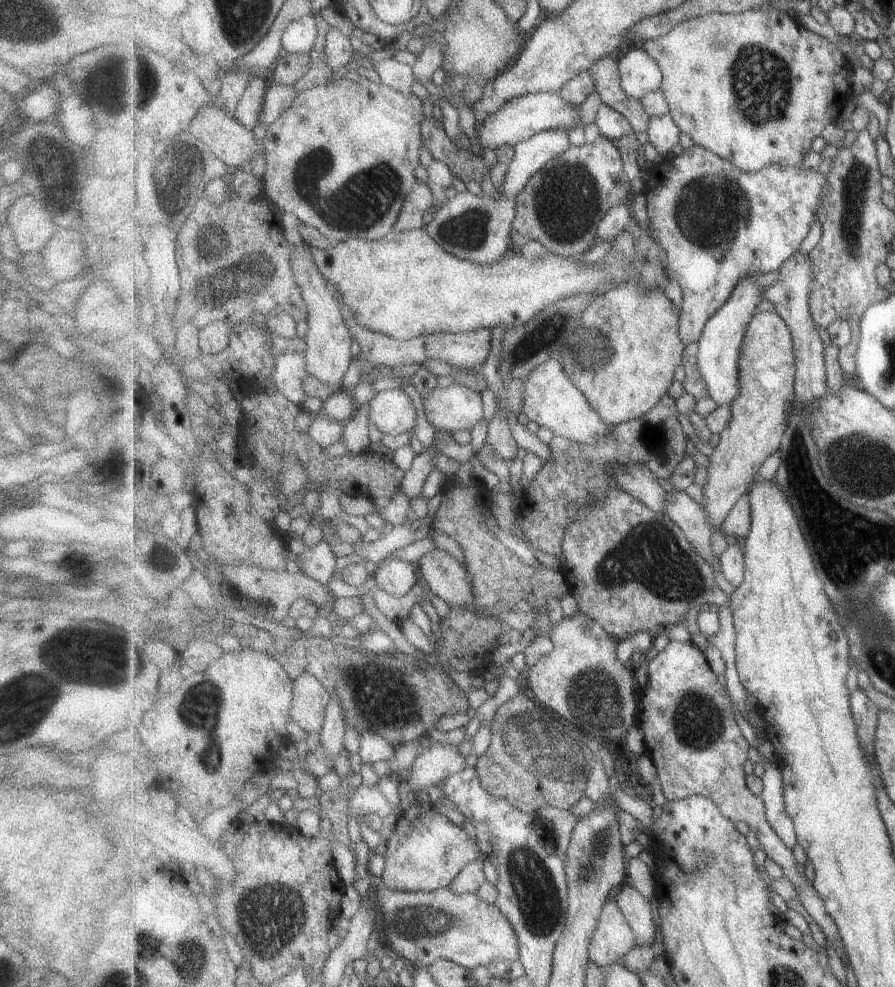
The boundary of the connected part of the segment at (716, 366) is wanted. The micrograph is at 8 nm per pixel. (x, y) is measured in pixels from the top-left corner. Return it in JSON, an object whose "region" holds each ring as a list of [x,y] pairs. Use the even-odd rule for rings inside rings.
{"region":[[[750,275],[734,290],[733,296],[715,313],[715,316],[705,325],[698,341],[699,368],[706,382],[708,395],[721,405],[731,405],[740,396],[740,361],[741,347],[748,330],[749,323],[755,315],[755,308],[764,298],[757,275]]]}

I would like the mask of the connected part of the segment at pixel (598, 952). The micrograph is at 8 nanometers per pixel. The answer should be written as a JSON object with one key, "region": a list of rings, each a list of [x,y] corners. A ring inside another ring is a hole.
{"region":[[[614,894],[606,902],[589,947],[589,956],[603,970],[627,956],[638,945],[637,935]]]}

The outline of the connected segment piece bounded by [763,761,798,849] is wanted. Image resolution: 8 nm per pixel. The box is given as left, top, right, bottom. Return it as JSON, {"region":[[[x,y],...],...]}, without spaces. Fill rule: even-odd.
{"region":[[[770,761],[765,764],[765,768],[767,772],[763,776],[763,782],[765,782],[763,798],[765,798],[766,815],[773,830],[777,831],[778,836],[791,849],[798,843],[798,836],[784,801],[785,779],[782,766],[777,761]],[[775,765],[778,768],[775,768]]]}

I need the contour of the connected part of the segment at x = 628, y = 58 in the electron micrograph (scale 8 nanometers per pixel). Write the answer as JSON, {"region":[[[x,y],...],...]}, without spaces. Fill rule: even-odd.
{"region":[[[633,46],[618,54],[623,90],[633,98],[659,90],[664,74],[660,64],[641,46]]]}

